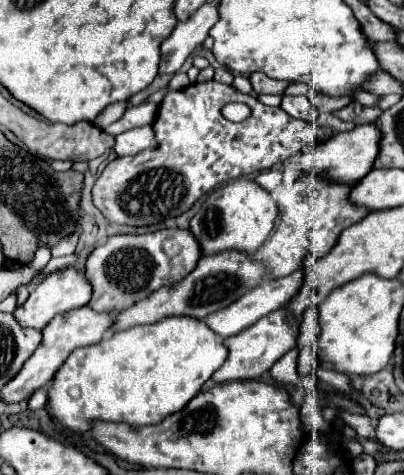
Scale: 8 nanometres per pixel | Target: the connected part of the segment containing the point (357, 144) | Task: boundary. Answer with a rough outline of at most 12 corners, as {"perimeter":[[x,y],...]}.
{"perimeter":[[370,124],[340,132],[286,168],[308,166],[330,182],[356,184],[370,170],[382,134]]}

